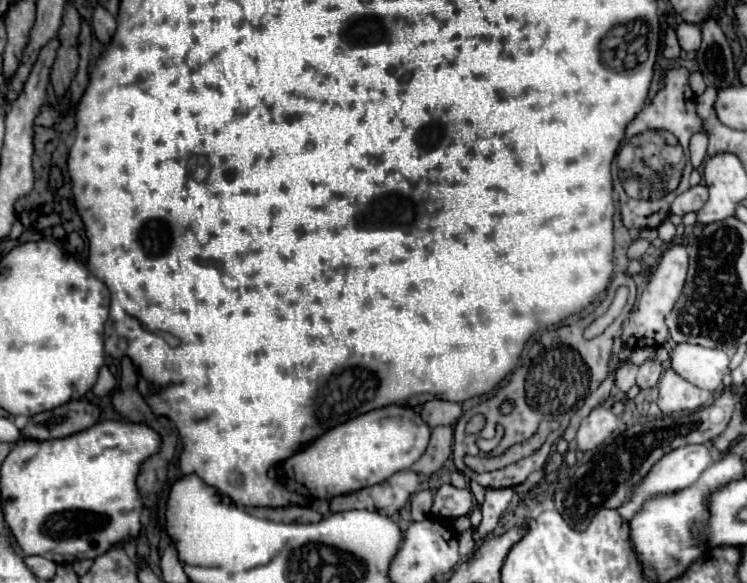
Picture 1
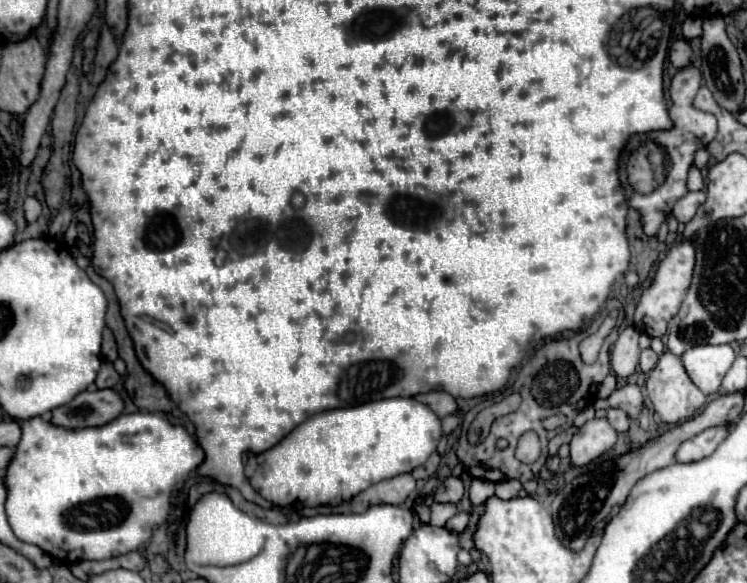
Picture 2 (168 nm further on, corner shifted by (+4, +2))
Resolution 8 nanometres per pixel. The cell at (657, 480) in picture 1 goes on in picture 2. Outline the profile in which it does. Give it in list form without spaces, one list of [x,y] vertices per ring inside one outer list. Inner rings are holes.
[[[723,424],[723,426],[707,428],[701,434],[697,434],[695,438],[685,440],[675,454],[677,462],[695,462],[695,460],[701,460],[701,458],[713,454],[715,448],[727,438],[727,434],[729,434],[729,424]]]

